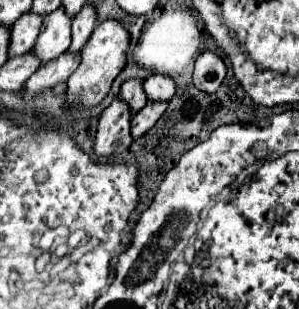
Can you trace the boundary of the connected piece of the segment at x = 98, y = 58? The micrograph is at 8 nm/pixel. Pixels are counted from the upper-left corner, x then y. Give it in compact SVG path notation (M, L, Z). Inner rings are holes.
M107 19L107 21L103 21L101 25L95 27L91 39L83 47L81 65L69 77L69 83L67 83L67 103L65 103L67 107L71 105L71 109L81 109L81 107L95 107L95 105L101 103L101 99L111 89L113 79L121 73L121 69L127 63L129 39L131 39L131 33L117 19Z

